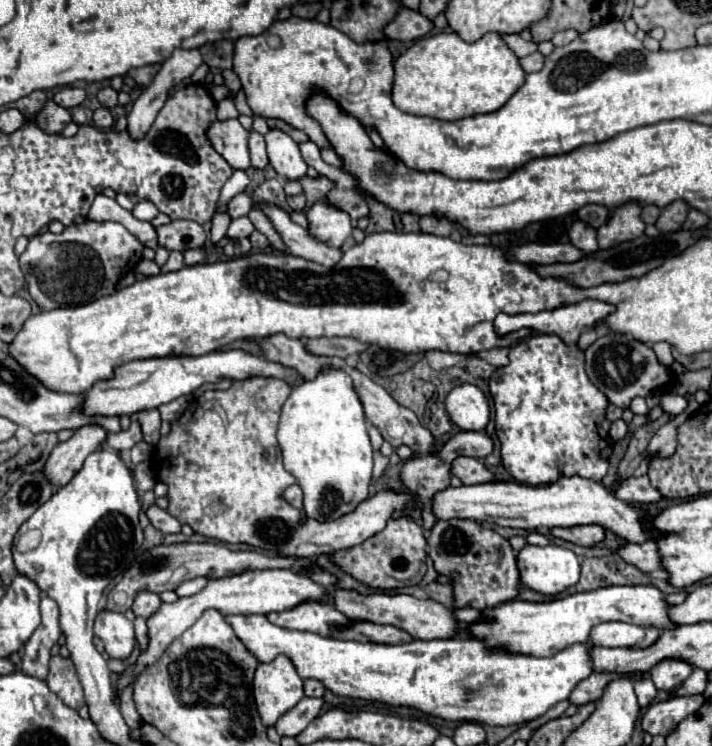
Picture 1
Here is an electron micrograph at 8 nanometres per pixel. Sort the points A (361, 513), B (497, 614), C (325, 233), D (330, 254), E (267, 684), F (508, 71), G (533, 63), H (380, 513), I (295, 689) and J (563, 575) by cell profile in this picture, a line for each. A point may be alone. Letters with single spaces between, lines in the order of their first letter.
A H
B
C
D
E I
F
G
J

